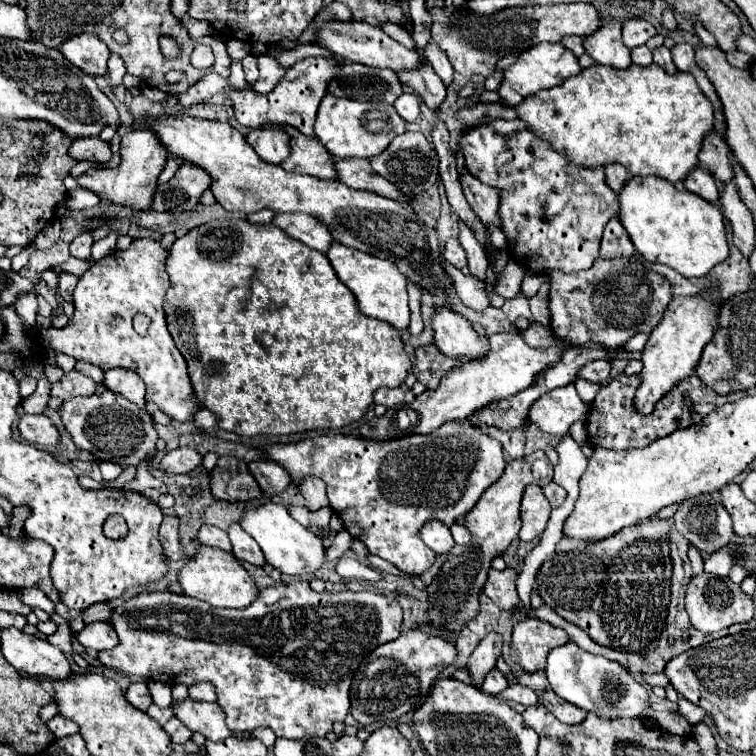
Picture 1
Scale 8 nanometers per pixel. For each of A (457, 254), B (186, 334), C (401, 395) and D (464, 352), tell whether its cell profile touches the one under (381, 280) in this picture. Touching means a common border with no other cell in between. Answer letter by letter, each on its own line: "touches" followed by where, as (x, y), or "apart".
A: apart
B: touches (357, 299)
C: apart
D: apart

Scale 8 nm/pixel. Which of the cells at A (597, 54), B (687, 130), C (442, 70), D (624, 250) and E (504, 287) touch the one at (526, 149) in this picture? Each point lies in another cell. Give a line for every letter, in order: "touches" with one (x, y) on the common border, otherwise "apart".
A: apart
B: touches (556, 148)
C: apart
D: touches (602, 234)
E: touches (518, 263)

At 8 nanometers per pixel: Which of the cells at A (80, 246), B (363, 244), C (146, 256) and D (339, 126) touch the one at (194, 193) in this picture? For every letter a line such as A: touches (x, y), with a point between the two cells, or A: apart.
A: apart
B: touches (203, 168)
C: apart
D: apart

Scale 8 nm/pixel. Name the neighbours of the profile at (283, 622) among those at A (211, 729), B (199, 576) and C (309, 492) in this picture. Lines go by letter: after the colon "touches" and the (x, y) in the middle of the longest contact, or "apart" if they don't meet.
A: touches (225, 718)
B: touches (222, 607)
C: apart

